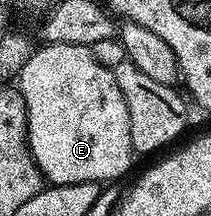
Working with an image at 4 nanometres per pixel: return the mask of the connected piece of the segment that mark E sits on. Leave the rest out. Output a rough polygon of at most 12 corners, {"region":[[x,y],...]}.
{"region":[[39,45],[16,75],[49,185],[105,184],[136,155],[113,69]]}

